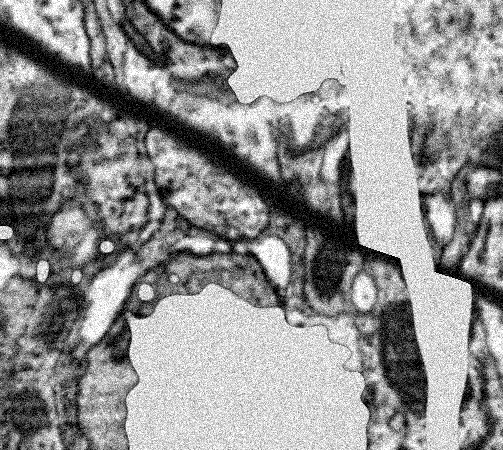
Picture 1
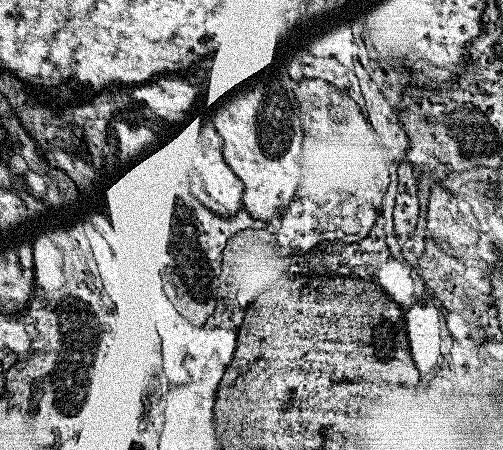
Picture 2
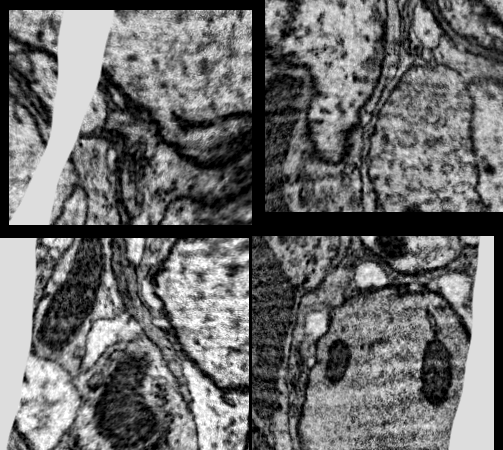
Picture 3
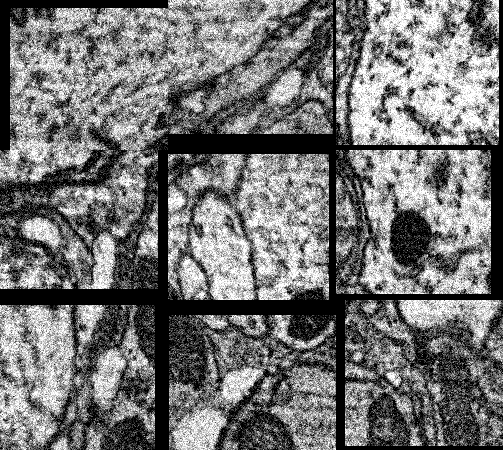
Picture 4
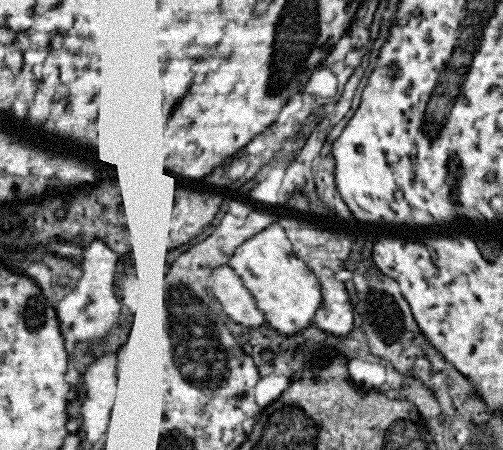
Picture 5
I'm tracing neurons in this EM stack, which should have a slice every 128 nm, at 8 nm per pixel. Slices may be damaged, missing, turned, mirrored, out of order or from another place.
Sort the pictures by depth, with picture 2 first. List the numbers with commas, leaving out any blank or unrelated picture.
2, 1, 3, 4, 5

